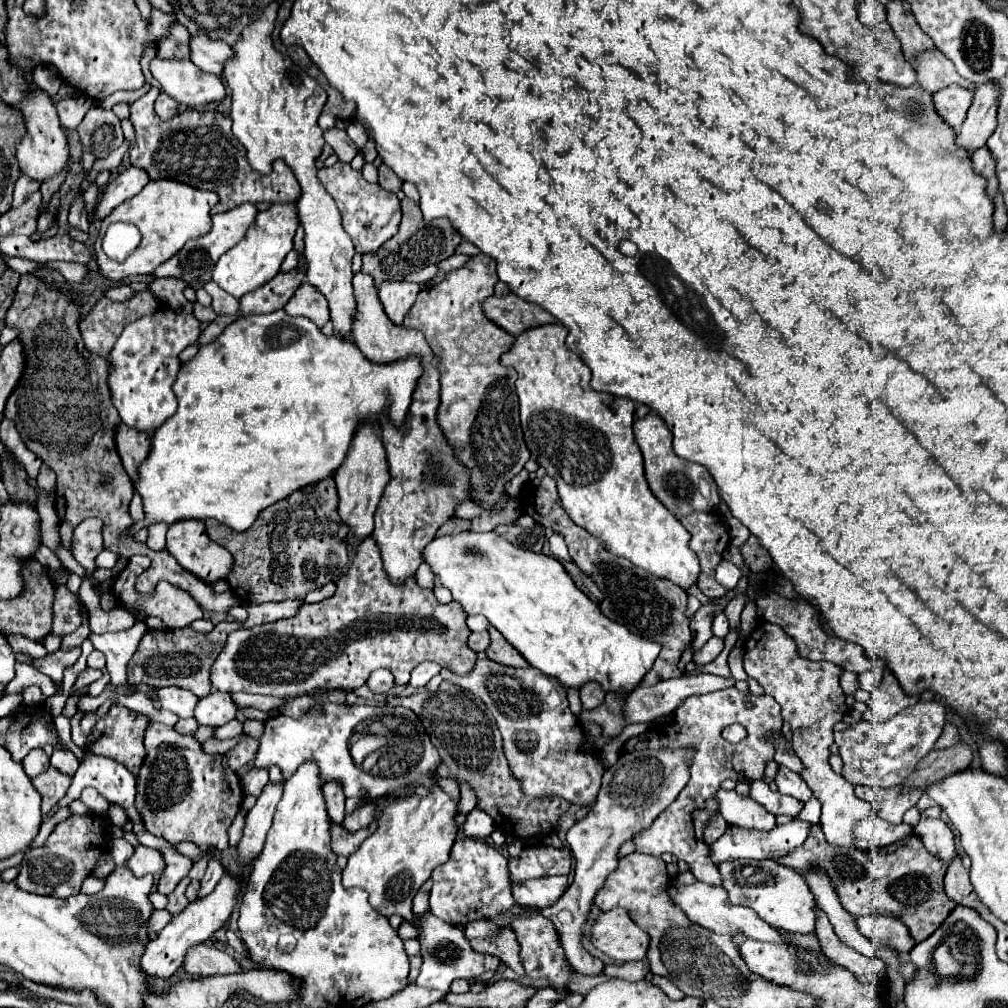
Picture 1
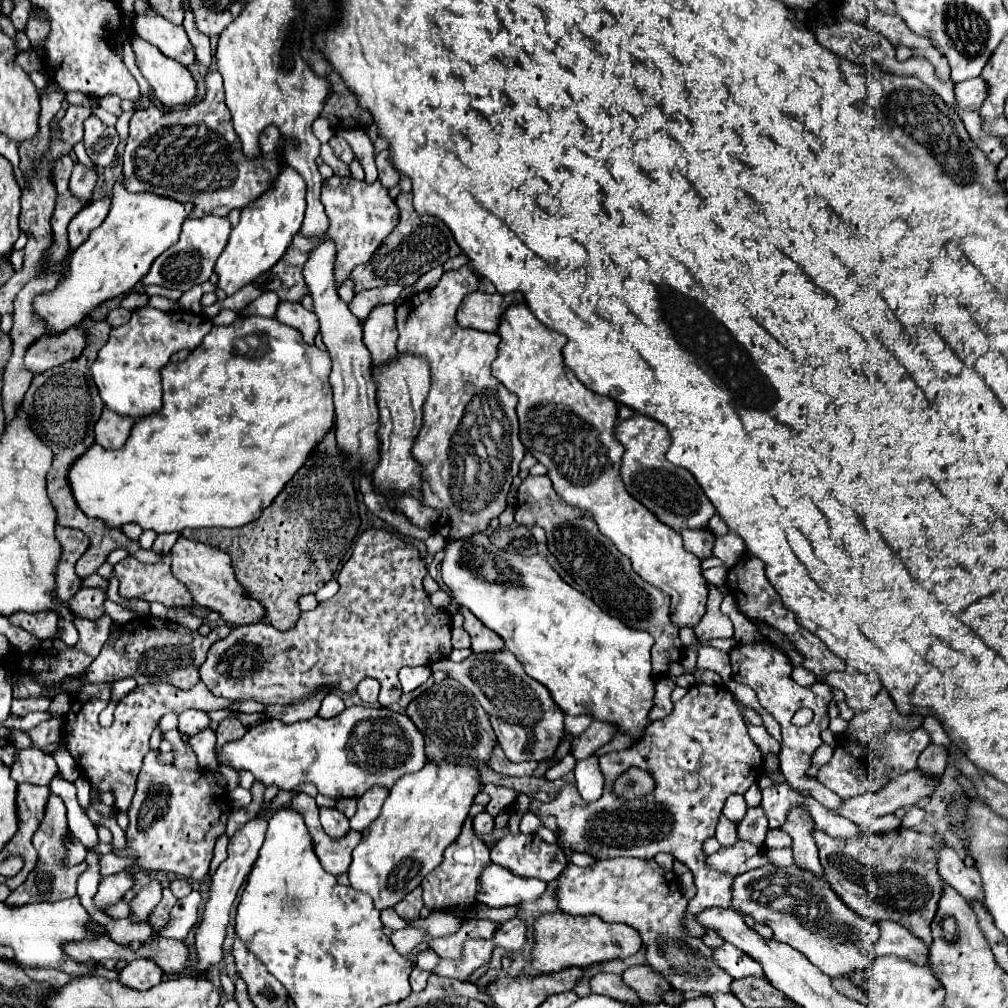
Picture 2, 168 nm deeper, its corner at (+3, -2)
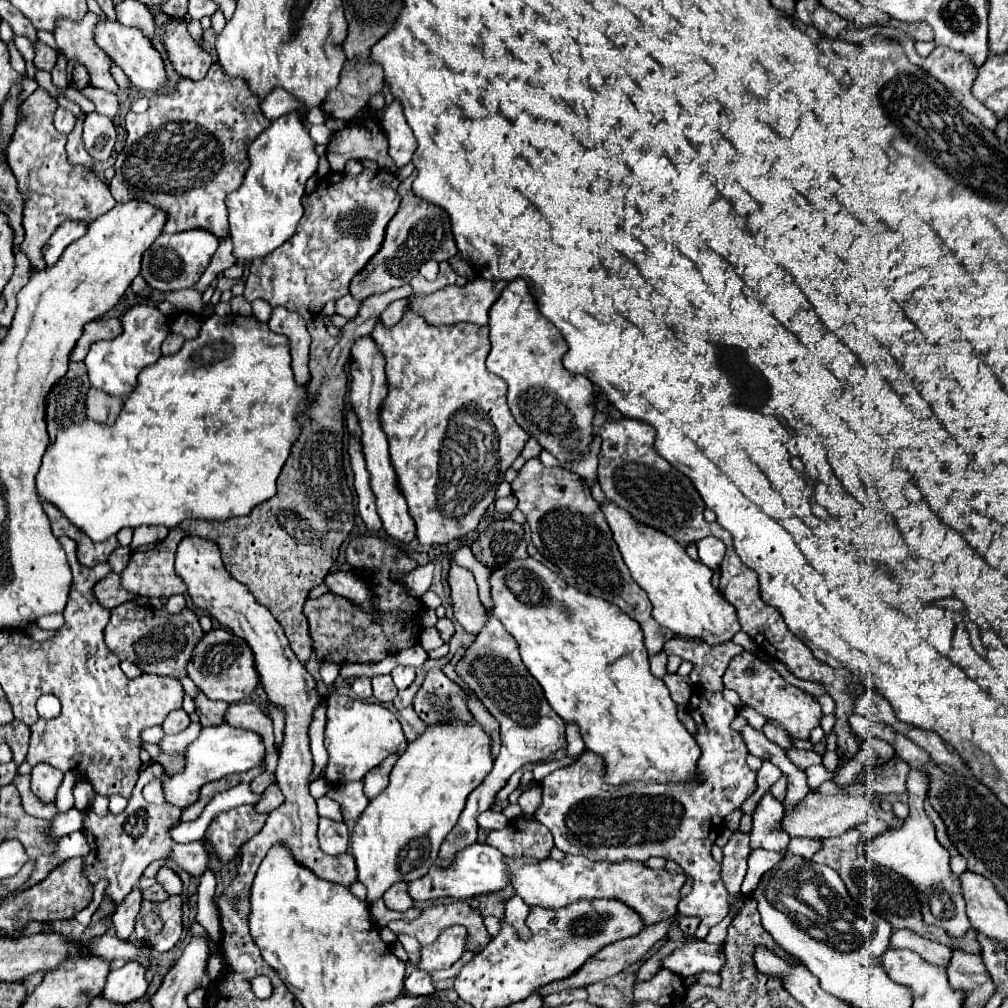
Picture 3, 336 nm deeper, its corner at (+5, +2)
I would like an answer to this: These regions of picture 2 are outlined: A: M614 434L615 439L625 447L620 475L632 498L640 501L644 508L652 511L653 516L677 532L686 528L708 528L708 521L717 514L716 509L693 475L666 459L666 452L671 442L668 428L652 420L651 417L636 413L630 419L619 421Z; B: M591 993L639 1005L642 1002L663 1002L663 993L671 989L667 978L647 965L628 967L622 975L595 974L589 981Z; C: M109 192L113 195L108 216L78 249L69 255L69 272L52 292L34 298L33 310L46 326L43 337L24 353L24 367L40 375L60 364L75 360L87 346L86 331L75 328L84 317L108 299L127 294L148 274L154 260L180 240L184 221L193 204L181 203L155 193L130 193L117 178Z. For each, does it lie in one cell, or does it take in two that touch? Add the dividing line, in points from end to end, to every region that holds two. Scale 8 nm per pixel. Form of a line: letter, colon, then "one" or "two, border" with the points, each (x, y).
A: one
B: two, border (621, 975), (621, 979), (642, 1001)
C: two, border (73, 327), (61, 332), (53, 333), (46, 331)

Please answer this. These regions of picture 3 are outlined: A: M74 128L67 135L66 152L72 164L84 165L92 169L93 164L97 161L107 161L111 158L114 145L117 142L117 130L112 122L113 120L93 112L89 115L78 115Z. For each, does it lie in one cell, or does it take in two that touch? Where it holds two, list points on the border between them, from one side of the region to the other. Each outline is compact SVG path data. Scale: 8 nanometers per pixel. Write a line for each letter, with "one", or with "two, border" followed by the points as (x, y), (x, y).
A: two, border (86, 116), (82, 124), (82, 141), (86, 152), (95, 161)

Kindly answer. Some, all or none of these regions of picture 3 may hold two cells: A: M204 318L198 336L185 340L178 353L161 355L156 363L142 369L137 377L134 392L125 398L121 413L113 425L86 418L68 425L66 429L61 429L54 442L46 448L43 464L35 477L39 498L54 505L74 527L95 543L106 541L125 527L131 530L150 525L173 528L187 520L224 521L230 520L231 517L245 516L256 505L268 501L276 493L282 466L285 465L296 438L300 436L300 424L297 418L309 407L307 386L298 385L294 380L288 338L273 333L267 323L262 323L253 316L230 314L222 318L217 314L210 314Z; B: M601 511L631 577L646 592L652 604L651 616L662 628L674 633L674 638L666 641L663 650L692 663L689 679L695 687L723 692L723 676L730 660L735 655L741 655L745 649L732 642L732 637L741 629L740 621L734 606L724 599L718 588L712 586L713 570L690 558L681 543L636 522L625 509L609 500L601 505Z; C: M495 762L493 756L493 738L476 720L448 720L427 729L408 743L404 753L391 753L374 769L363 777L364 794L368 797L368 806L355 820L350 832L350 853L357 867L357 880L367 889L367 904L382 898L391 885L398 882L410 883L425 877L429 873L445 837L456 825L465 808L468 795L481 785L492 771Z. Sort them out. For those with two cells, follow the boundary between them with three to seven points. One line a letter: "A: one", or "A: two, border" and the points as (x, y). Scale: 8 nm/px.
A: one
B: two, border (674, 636), (682, 635), (691, 639), (700, 639), (710, 645), (731, 641)
C: two, border (400, 754), (390, 769), (388, 782), (385, 787), (369, 800)

